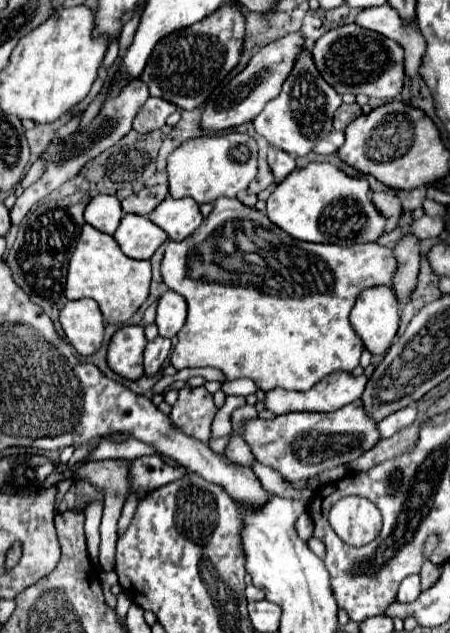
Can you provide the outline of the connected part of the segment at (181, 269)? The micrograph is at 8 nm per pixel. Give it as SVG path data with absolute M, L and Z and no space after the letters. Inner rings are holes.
M218 198L214 202L214 210L204 218L200 228L184 238L182 242L168 242L164 260L162 260L162 278L164 284L184 296L188 304L188 318L184 328L178 332L176 348L170 354L170 364L176 370L196 368L196 366L214 366L224 372L226 380L234 380L243 376L258 382L260 390L268 392L272 388L284 390L310 390L316 382L320 382L330 372L352 372L364 350L362 340L356 336L354 328L348 322L350 310L358 298L358 294L370 286L390 286L396 270L396 260L390 248L378 244L352 244L348 248L340 248L336 244L308 244L288 236L284 230L276 228L266 214L256 212L254 208L244 206L238 198ZM244 220L252 220L258 228L266 230L266 248L254 250L254 260L248 264L258 264L264 270L256 270L250 274L252 280L244 280L244 264L212 264L212 254L204 250L212 248L216 238L234 236L234 226L244 226Z

